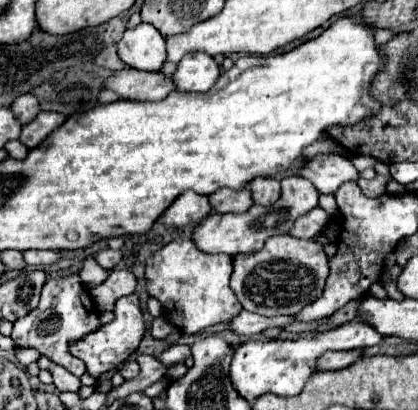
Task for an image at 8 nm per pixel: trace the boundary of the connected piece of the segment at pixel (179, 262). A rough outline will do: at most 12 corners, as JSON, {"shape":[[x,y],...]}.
{"shape":[[176,238],[146,262],[148,294],[186,334],[242,312],[232,256]]}

